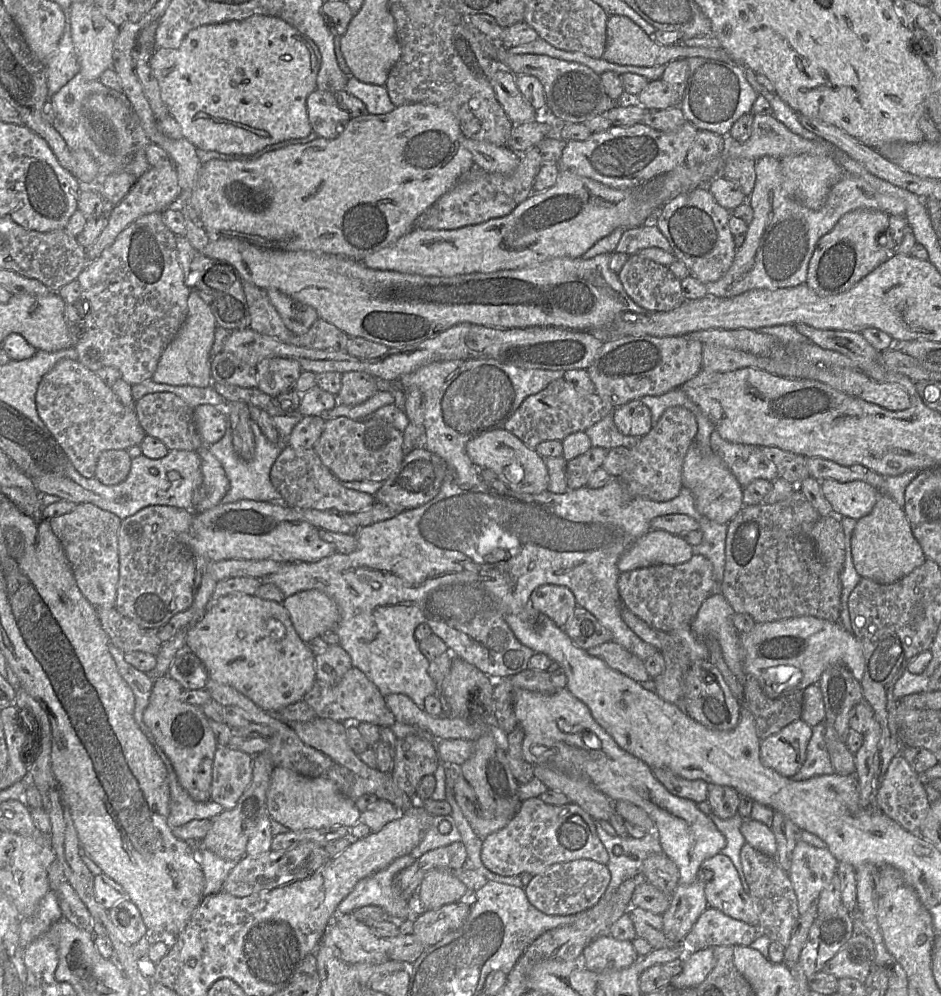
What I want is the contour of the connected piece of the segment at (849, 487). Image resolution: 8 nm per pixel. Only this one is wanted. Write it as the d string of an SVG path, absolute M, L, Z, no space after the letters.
M824 479L820 484L834 514L855 520L869 514L881 494L880 489L860 480L839 482Z

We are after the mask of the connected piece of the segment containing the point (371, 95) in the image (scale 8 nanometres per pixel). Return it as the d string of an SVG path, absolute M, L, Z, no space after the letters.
M349 77L345 89L365 104L369 114L381 115L395 109L385 85L368 84L355 77Z

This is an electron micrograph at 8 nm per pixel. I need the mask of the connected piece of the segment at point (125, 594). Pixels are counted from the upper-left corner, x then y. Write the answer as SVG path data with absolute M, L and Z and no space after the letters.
M154 505L121 521L118 532L119 581L115 607L119 613L143 629L165 625L175 614L187 610L193 603L196 561L188 549L188 533L194 515L191 510Z

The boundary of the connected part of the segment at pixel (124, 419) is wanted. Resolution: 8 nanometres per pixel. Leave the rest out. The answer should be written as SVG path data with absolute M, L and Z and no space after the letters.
M62 359L38 384L36 409L75 469L85 478L95 478L97 460L106 450L127 450L146 436L135 408L126 407L94 371L79 361Z

